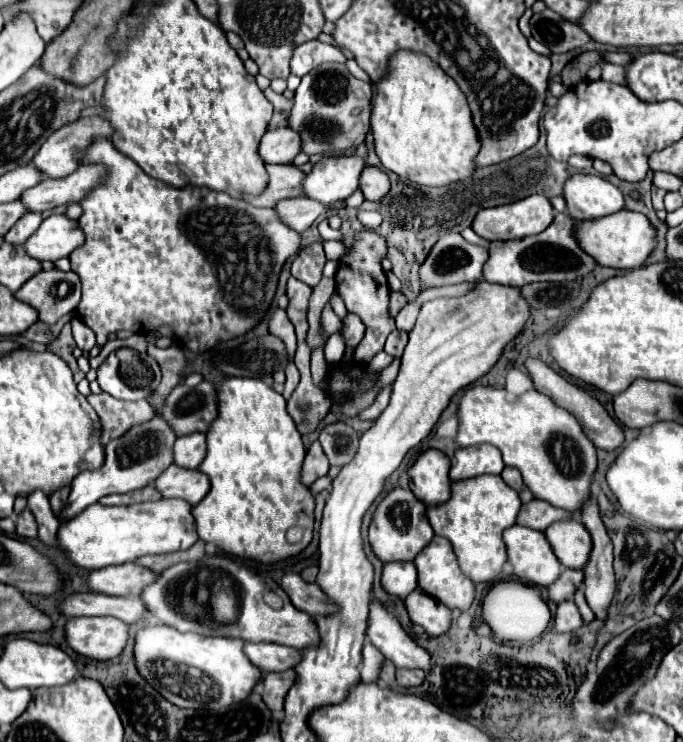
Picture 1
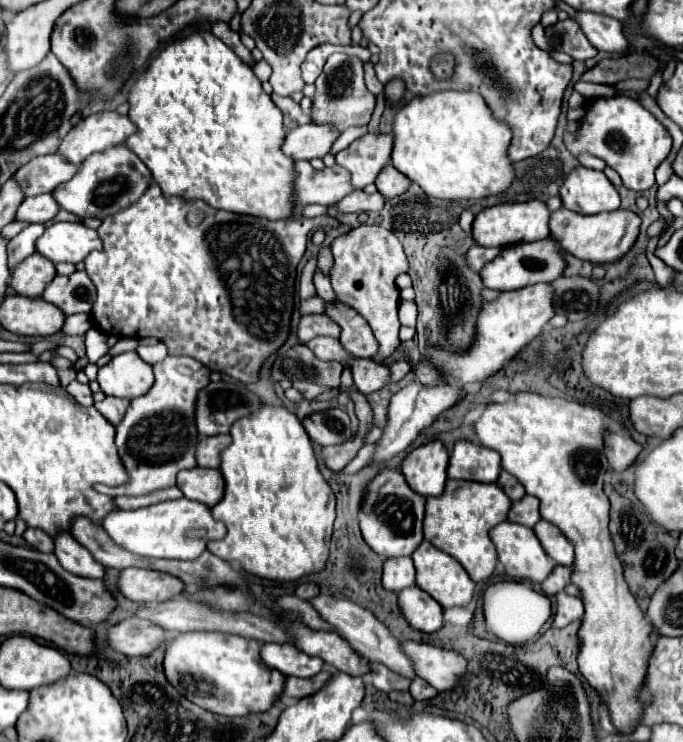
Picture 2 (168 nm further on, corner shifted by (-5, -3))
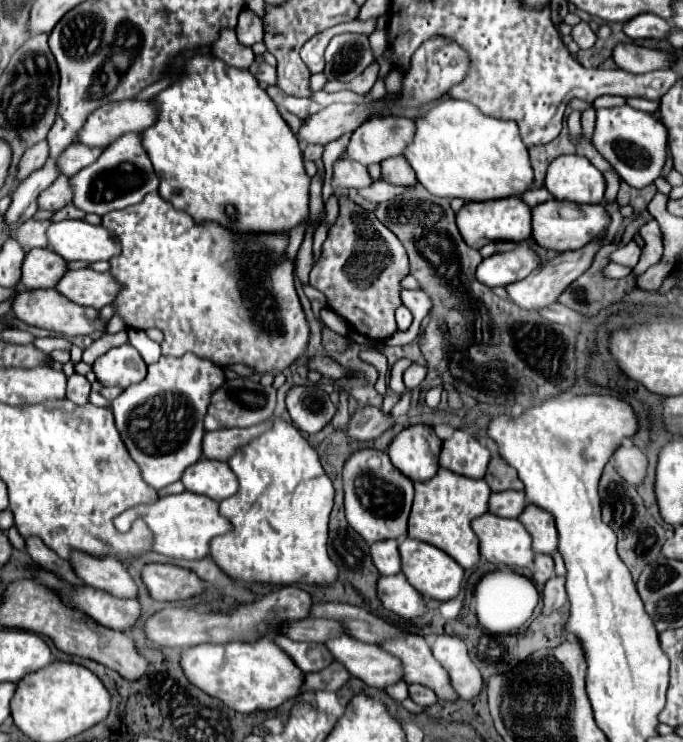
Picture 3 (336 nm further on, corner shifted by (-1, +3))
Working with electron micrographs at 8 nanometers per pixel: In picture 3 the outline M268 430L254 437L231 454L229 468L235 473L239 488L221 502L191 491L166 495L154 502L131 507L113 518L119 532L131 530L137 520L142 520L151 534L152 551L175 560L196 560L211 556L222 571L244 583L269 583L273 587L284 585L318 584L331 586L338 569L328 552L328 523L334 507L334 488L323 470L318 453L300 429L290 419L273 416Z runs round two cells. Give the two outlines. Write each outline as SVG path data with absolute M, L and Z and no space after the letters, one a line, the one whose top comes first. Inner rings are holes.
M273 416L273 418L269 418L267 421L270 422L268 430L260 433L259 436L254 437L248 445L242 445L242 447L237 448L237 450L231 454L228 461L226 461L229 464L231 471L233 471L237 477L239 488L234 495L230 495L227 499L223 499L223 501L219 502L219 513L230 522L232 528L230 528L227 533L224 533L224 535L219 535L214 539L211 539L210 556L226 575L229 575L232 579L237 579L247 584L254 582L264 584L269 583L272 584L273 587L292 584L301 586L304 584L331 586L338 575L338 569L335 563L331 561L328 552L328 523L332 511L331 509L334 507L333 485L328 475L326 475L323 470L323 466L321 466L316 449L307 442L307 439L301 434L300 429L293 426L290 419L283 418L282 416Z
M191 491L166 495L157 501L131 507L113 518L113 523L119 532L125 533L137 520L142 520L150 529L152 551L175 560L193 561L210 556L211 539L232 528L230 522L220 515L219 502Z

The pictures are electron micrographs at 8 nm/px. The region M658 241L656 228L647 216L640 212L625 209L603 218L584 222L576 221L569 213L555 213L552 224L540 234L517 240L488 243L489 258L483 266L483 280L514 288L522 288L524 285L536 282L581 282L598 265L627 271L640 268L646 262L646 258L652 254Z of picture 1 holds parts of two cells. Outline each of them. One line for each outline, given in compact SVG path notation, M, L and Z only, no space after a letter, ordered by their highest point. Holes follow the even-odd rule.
M626 209L595 220L577 221L575 229L584 252L590 253L598 265L618 270L640 268L659 241L657 230L646 215Z
M555 213L552 224L527 238L488 243L489 258L483 266L483 280L514 288L536 282L581 282L598 263L590 253L584 252L576 239L576 220L569 213Z

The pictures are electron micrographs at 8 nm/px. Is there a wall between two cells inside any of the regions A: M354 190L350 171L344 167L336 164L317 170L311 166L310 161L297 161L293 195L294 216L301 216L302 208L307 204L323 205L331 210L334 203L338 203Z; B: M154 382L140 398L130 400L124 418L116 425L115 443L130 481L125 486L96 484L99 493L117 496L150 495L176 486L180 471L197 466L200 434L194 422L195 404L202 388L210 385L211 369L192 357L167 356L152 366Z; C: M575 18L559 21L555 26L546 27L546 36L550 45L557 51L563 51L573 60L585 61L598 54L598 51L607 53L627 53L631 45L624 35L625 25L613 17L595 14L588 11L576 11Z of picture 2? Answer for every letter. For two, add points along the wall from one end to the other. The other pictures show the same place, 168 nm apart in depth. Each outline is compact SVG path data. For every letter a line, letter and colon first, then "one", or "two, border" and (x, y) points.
A: one
B: one
C: two, border (574, 20), (578, 22), (586, 38), (598, 50)

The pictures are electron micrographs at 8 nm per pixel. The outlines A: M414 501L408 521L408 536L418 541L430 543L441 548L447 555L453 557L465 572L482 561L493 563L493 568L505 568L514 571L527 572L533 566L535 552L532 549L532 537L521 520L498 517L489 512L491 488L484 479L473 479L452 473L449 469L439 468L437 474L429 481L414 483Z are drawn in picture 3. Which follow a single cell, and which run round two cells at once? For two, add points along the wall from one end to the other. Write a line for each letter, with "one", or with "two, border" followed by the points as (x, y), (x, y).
A: two, border (488, 512), (481, 514), (470, 524), (478, 539), (478, 548), (483, 560)

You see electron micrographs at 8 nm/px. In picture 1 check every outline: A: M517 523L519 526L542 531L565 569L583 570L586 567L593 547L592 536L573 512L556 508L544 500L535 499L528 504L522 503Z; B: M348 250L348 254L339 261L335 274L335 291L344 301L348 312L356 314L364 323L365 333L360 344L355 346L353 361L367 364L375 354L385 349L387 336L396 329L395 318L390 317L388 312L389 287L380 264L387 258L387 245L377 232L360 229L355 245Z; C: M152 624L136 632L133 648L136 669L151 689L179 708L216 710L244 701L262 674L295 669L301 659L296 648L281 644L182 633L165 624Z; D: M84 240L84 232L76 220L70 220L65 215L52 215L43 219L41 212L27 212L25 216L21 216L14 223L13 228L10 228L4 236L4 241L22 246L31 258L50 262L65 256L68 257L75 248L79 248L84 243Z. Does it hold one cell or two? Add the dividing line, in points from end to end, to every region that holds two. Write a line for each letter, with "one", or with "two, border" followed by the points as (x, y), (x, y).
A: two, border (574, 517), (556, 521), (544, 532)
B: one
C: two, border (243, 641), (241, 646), (243, 653), (262, 673)
D: two, border (42, 218), (37, 228), (22, 245)

